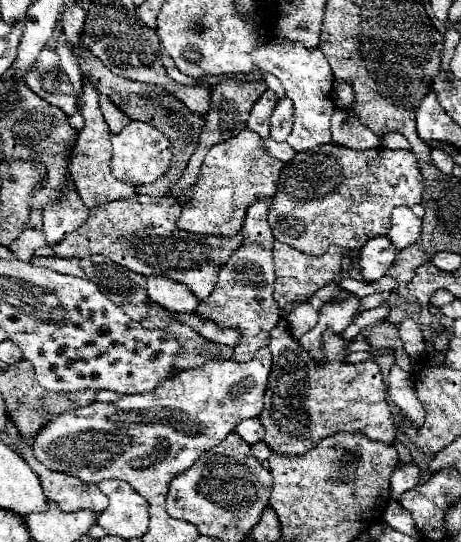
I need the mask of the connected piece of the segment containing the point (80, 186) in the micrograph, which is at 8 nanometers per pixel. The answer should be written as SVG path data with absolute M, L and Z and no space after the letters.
M84 77L82 79L82 93L78 97L78 111L82 113L86 123L84 123L84 127L78 135L78 143L74 147L74 155L72 155L72 161L70 161L70 173L74 177L78 195L82 197L86 207L96 207L96 205L102 205L102 203L126 199L126 197L136 193L134 185L122 183L110 173L110 149L112 149L110 131L108 131L108 125L102 117L102 111L100 111L100 105L98 105L98 95L100 95L98 89L94 85L90 85L90 81Z

